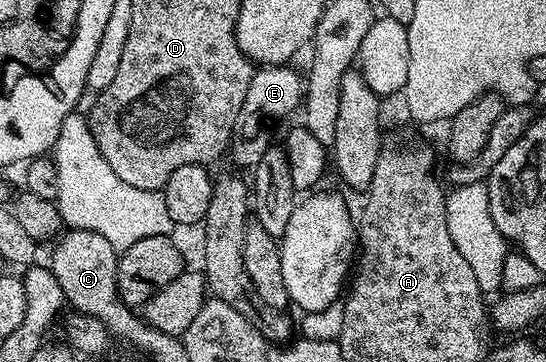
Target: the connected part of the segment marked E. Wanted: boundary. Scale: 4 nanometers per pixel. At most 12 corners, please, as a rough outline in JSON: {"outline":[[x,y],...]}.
{"outline":[[291,65],[253,73],[236,158],[268,151],[268,125],[301,109],[306,82]]}

